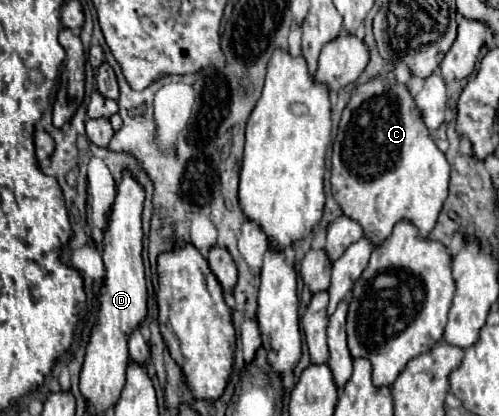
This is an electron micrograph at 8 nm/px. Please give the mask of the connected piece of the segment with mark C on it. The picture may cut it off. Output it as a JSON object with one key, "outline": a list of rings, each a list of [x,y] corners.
{"outline":[[[384,72],[368,80],[366,84],[358,84],[350,100],[342,112],[340,124],[338,124],[338,134],[334,140],[334,152],[332,152],[332,194],[336,202],[342,206],[342,212],[356,222],[360,222],[364,236],[358,242],[350,244],[344,254],[332,264],[332,282],[330,282],[330,306],[328,314],[332,314],[338,306],[340,300],[344,300],[354,282],[362,275],[362,270],[366,268],[374,244],[382,244],[384,238],[390,236],[394,224],[398,220],[410,220],[418,226],[422,236],[428,236],[430,230],[436,224],[436,218],[442,210],[442,204],[448,196],[448,180],[450,180],[450,164],[444,156],[444,152],[438,150],[438,146],[432,140],[430,130],[426,128],[420,110],[416,108],[414,98],[410,96],[406,84],[400,84],[394,76],[394,72]]]}

